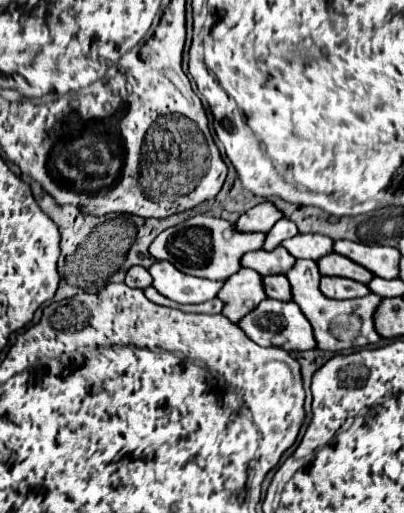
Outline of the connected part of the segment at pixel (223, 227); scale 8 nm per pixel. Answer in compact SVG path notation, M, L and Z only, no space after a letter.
M201 214L163 230L149 246L149 252L153 258L167 260L175 268L191 276L209 278L209 280L227 280L231 274L241 270L243 254L263 248L263 242L265 242L265 234L261 232L255 232L255 234L239 232L235 224L231 224L229 220Z

